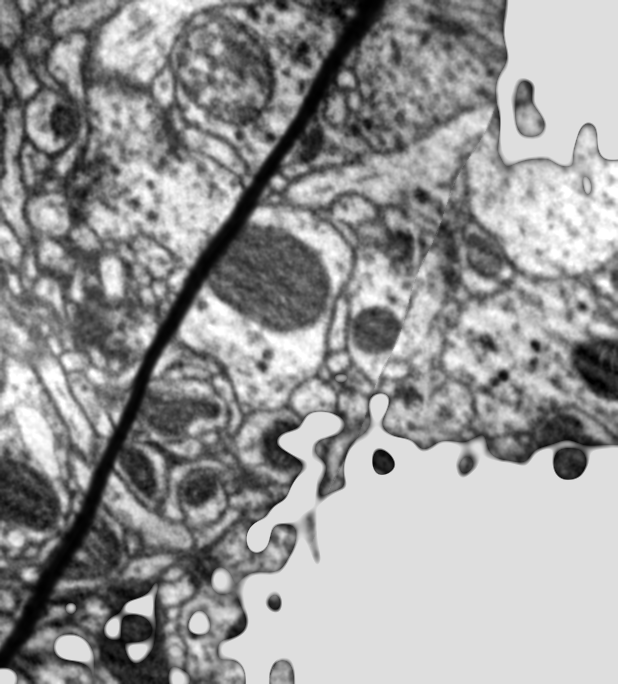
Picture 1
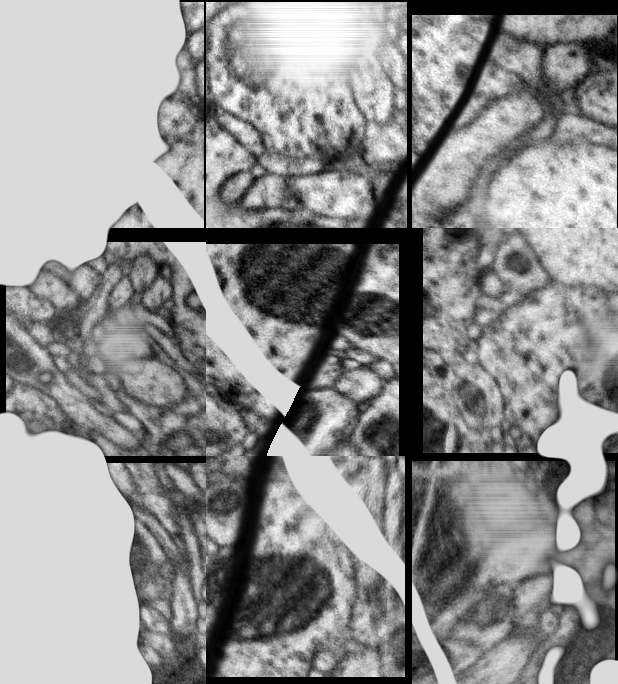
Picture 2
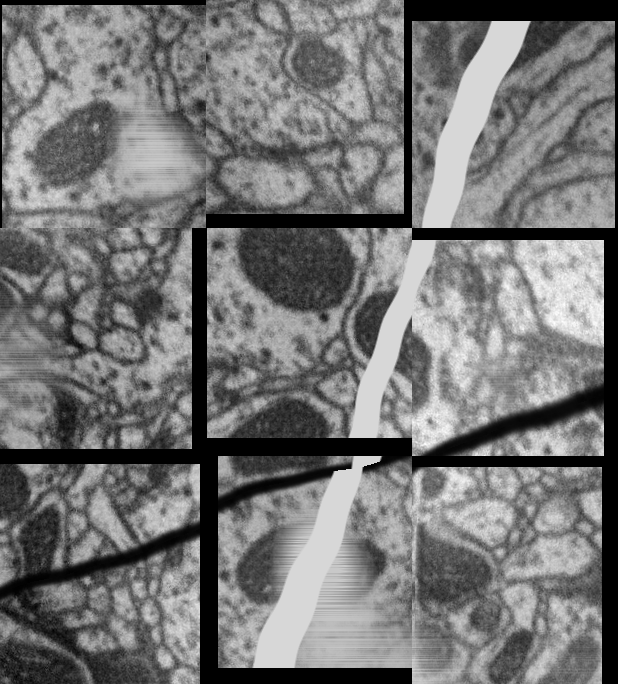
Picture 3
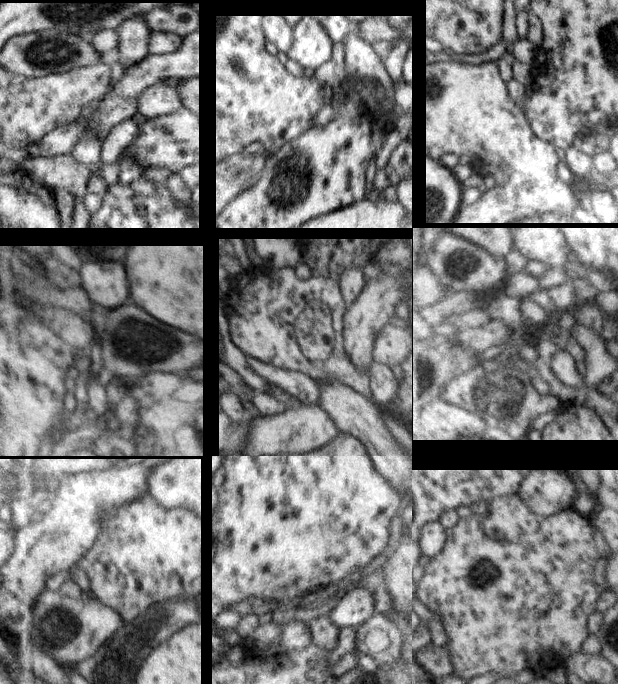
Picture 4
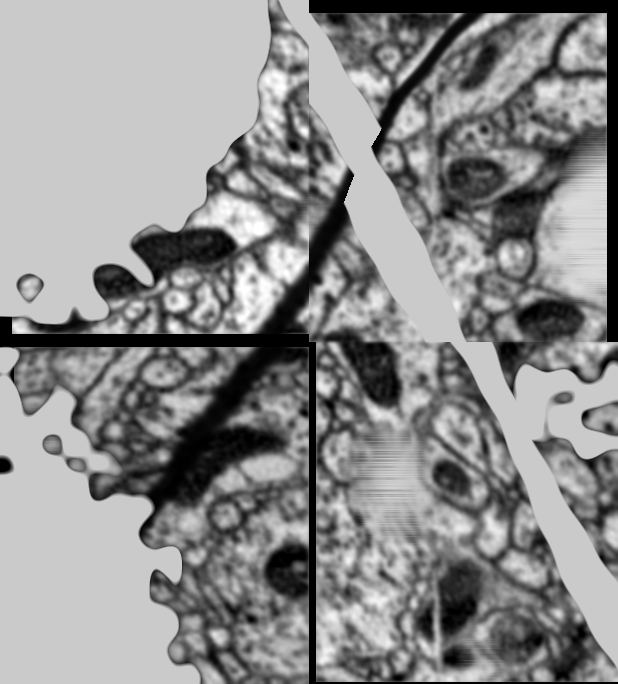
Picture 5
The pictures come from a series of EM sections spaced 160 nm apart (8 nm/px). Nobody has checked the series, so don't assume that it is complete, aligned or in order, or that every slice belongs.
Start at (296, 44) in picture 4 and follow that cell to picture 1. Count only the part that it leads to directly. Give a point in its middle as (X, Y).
(50, 120)

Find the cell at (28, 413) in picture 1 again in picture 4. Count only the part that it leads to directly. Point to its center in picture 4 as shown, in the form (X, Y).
(3, 223)

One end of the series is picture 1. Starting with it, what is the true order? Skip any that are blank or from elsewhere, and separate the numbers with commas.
1, 2, 3, 5, 4

